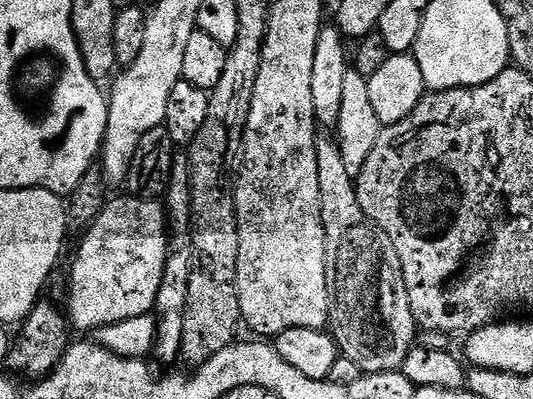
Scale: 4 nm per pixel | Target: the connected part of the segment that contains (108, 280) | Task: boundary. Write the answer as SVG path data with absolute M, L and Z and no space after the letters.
M138 196L113 197L103 207L91 226L82 235L83 243L71 262L71 275L67 278L67 308L65 315L68 323L76 330L94 332L119 321L133 317L150 315L155 308L155 293L162 280L168 253L168 222L164 203L159 200Z

